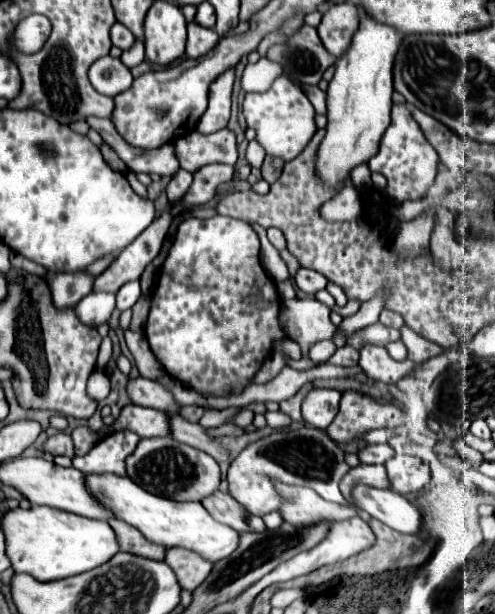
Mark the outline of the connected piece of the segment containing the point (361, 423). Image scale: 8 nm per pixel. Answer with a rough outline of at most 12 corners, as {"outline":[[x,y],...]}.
{"outline":[[344,390],[328,426],[338,442],[386,428],[386,404]]}

